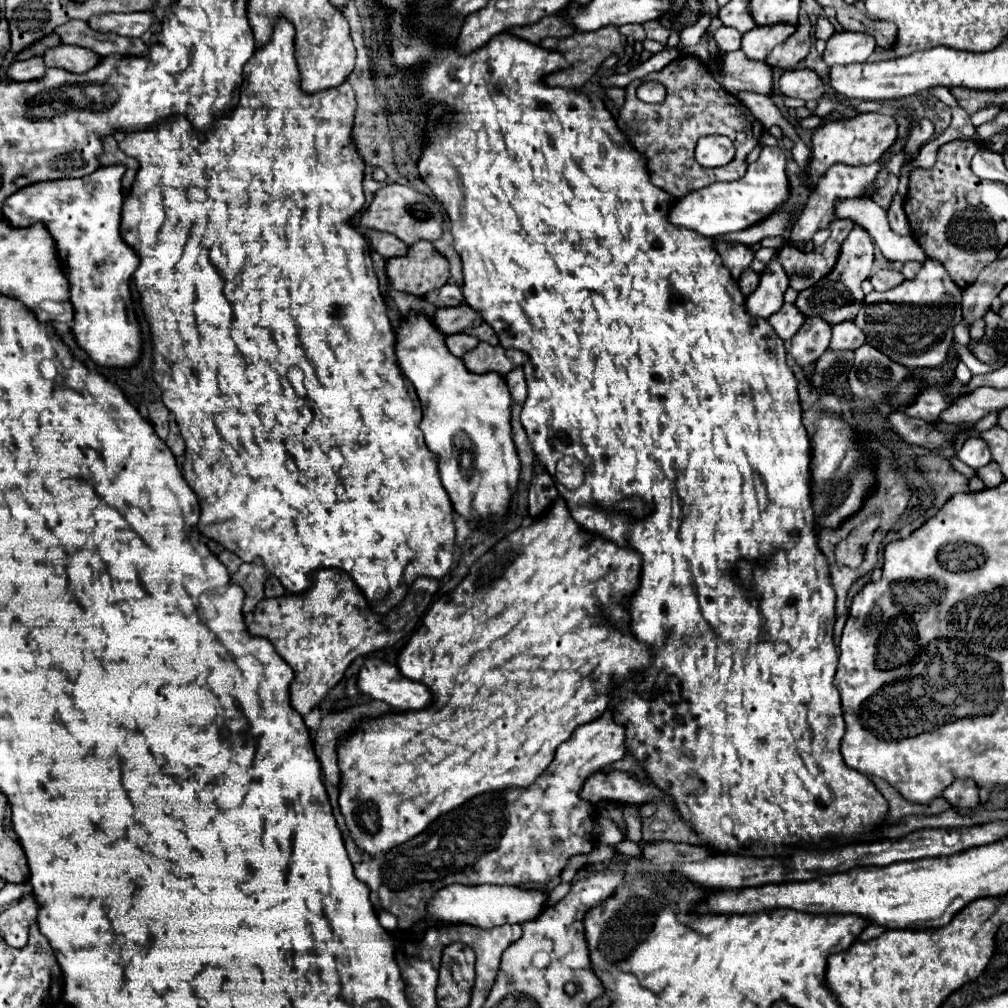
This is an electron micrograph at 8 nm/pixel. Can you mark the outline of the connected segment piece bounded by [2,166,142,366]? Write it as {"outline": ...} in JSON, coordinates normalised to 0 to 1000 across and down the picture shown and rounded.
{"outline":[[[107,165],[75,179],[36,181],[8,194],[2,206],[12,224],[44,220],[56,238],[73,302],[71,329],[79,345],[99,363],[131,363],[139,357],[141,345],[129,294],[129,276],[137,266],[137,254],[119,236],[123,171],[123,165]]]}

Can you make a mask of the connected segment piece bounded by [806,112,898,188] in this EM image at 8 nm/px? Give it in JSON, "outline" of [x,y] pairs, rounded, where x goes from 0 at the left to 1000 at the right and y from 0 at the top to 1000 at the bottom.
{"outline":[[[871,111],[851,113],[837,121],[831,121],[831,119],[819,121],[817,125],[810,127],[806,133],[806,159],[800,173],[804,187],[825,163],[833,161],[841,165],[855,165],[855,163],[865,163],[873,159],[873,155],[887,143],[889,137],[891,137],[891,121],[885,115],[877,115]]]}

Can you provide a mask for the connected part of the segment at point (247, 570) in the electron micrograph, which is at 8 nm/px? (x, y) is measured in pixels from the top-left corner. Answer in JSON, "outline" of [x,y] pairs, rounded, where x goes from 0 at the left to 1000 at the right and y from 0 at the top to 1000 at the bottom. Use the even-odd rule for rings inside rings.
{"outline":[[[256,558],[240,560],[234,569],[230,569],[230,577],[242,585],[242,607],[254,603],[254,599],[262,593],[262,577],[266,575],[266,567]]]}

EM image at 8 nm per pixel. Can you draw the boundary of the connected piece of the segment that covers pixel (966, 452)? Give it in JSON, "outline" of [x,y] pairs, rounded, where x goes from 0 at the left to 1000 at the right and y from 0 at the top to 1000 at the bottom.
{"outline":[[[960,435],[956,442],[950,446],[950,456],[954,456],[964,464],[974,464],[984,456],[984,452],[980,448],[980,442],[976,442],[976,437]]]}

